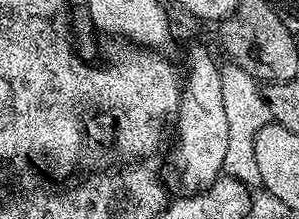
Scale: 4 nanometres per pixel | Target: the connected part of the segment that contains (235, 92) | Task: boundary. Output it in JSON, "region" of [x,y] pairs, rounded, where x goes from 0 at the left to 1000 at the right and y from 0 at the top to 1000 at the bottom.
{"region":[[[759,279],[732,306],[739,416],[746,425],[749,530],[759,534],[763,644],[749,694],[746,790],[796,817],[839,858],[873,854],[870,767],[856,744],[853,621],[870,584],[913,553],[913,521],[890,466],[873,397],[843,342],[816,329],[786,283]]]}

